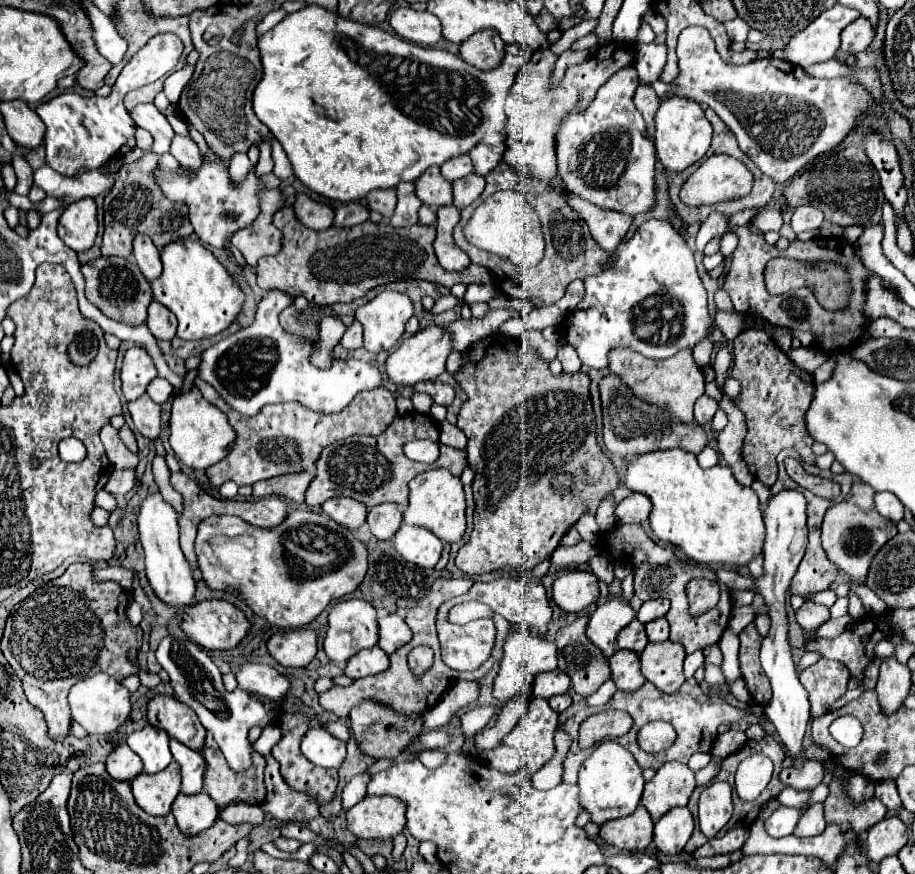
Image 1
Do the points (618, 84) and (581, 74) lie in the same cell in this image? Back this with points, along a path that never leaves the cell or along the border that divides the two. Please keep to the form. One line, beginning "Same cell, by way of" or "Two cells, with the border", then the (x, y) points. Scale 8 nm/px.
Two cells, with the border (555, 149), (555, 135), (566, 112), (585, 110), (593, 102), (598, 90), (612, 75), (621, 69), (634, 65)

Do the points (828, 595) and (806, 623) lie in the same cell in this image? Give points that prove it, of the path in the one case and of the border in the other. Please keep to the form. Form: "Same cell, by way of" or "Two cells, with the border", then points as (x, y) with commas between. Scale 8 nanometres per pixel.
Two cells, with the border (806, 600), (810, 601), (811, 603), (814, 603), (815, 605), (822, 605), (830, 608)

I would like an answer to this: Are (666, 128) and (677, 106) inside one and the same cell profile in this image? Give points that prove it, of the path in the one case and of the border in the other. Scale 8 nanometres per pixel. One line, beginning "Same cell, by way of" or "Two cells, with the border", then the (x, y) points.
Same cell, by way of (671, 118)

